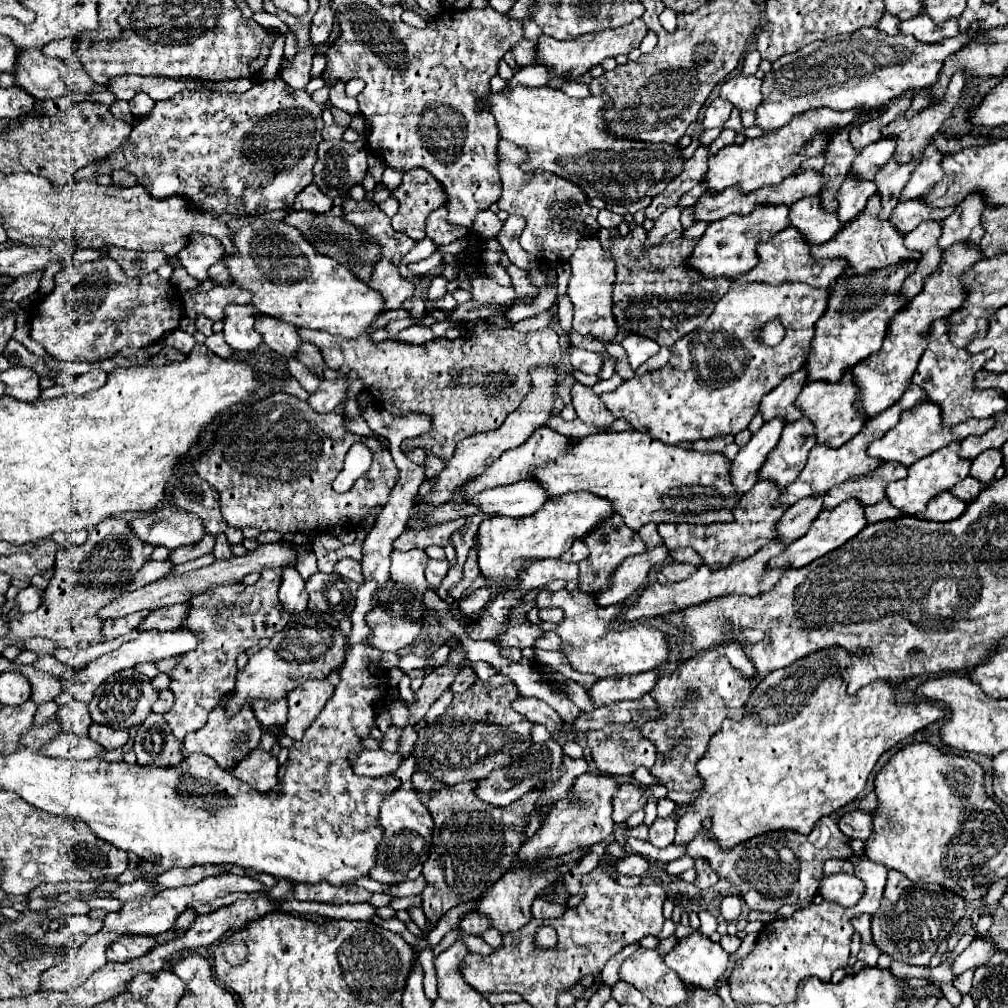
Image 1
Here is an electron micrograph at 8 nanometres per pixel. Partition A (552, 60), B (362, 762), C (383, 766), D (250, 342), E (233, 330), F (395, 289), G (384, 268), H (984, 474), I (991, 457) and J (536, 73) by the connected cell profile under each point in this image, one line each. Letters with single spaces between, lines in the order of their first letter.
A
B C
D E
F G
H I
J

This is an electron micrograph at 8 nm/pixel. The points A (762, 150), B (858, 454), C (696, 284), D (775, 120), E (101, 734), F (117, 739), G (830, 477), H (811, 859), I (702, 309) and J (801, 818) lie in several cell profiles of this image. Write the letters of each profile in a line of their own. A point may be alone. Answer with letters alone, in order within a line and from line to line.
A
B G
C I
D
E F
H
J

